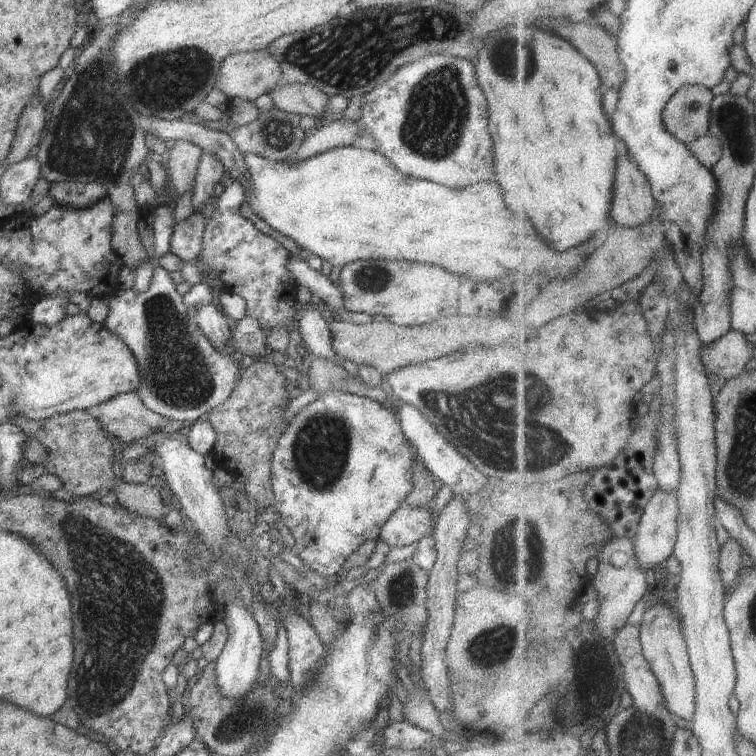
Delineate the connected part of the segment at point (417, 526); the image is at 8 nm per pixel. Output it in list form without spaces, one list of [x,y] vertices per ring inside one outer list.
[[[403,505],[398,508],[384,526],[378,539],[392,548],[406,548],[426,534],[433,534],[435,515],[426,509]]]

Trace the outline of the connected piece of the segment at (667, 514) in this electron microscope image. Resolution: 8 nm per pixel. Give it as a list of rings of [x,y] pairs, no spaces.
[[[660,489],[650,500],[636,536],[635,546],[643,567],[657,568],[675,555],[681,508],[678,493]]]

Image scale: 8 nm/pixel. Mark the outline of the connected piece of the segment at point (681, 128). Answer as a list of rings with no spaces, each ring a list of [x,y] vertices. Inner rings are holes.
[[[704,85],[682,87],[666,105],[666,128],[683,143],[690,145],[711,132],[714,92]]]

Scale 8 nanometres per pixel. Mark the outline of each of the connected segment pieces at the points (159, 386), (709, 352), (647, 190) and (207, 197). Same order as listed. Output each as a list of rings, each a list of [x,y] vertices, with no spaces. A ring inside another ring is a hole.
[[[155,256],[149,258],[152,264],[150,287],[142,294],[134,290],[119,291],[108,302],[108,317],[104,323],[110,332],[116,332],[124,344],[136,354],[138,368],[140,368],[140,386],[137,396],[146,408],[162,415],[166,420],[180,422],[194,422],[202,414],[211,413],[214,408],[224,404],[234,391],[240,378],[239,358],[233,353],[224,354],[215,350],[210,340],[199,330],[199,327],[187,316],[187,308],[182,296],[178,293],[177,285],[170,277],[169,272],[159,263]]]
[[[732,330],[711,345],[704,345],[703,360],[710,377],[724,383],[739,377],[754,364],[754,348],[740,331]]]
[[[622,154],[619,164],[618,188],[614,192],[612,217],[617,224],[638,227],[640,222],[646,224],[652,218],[658,200],[649,176],[636,164],[636,160]]]
[[[203,152],[196,168],[195,186],[192,193],[194,212],[202,213],[202,206],[206,202],[213,202],[214,186],[220,183],[223,172],[225,171],[222,162],[217,160],[216,156]]]

